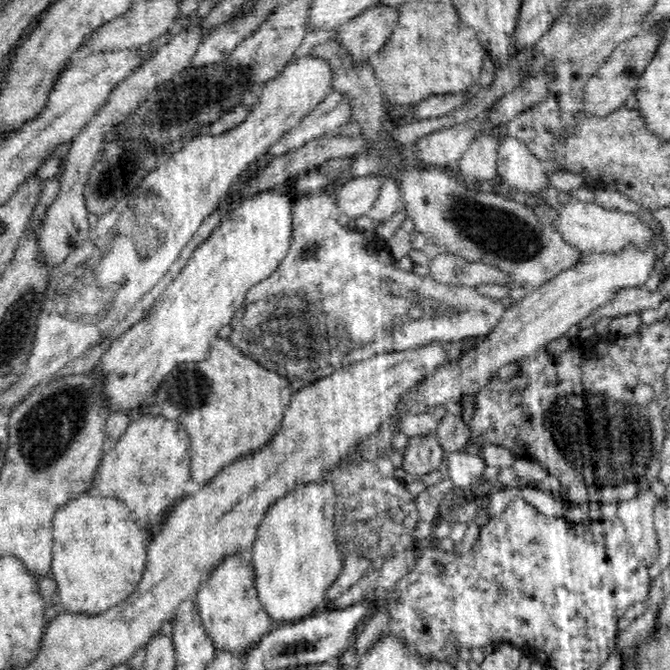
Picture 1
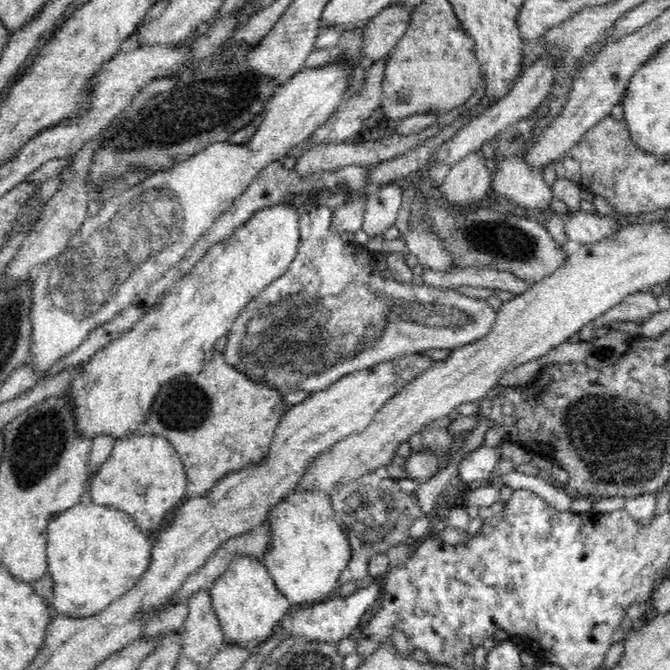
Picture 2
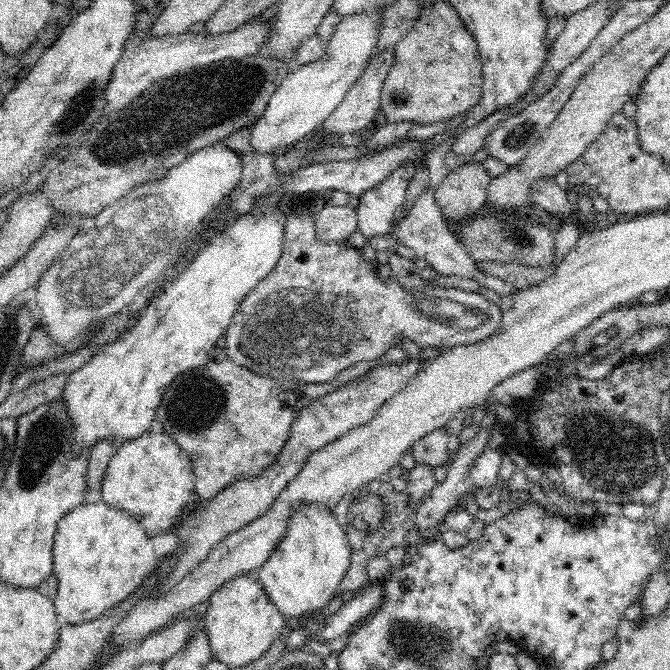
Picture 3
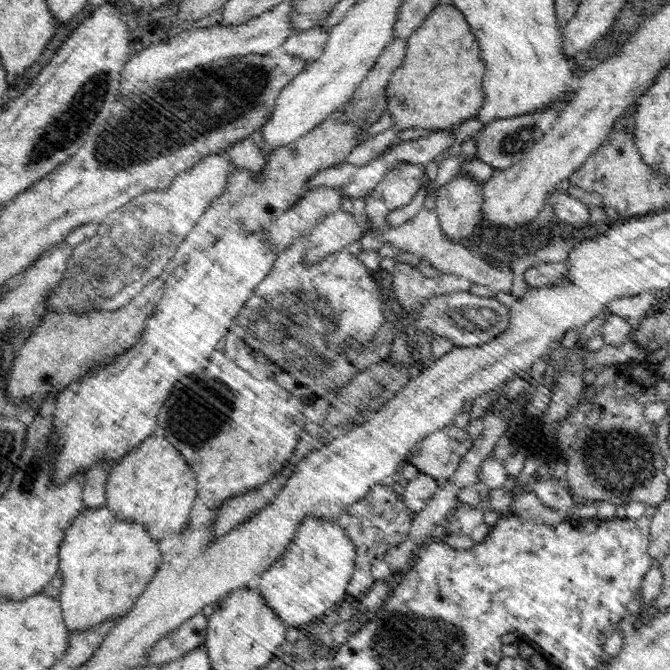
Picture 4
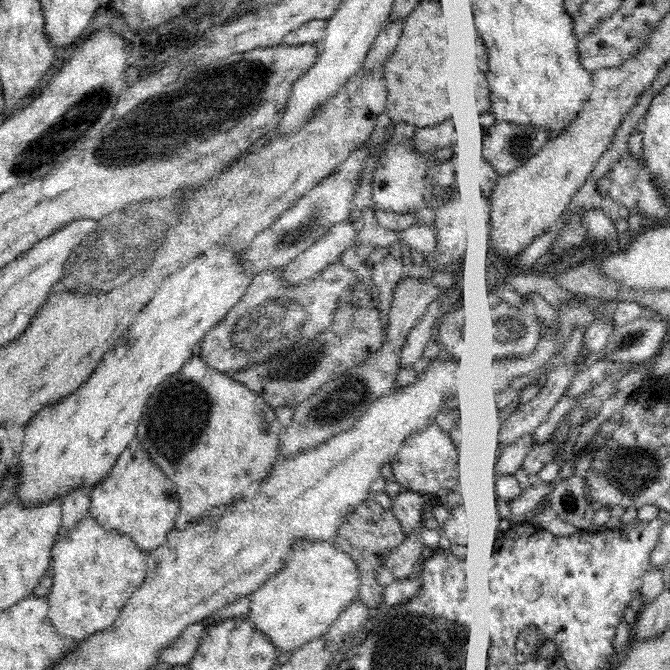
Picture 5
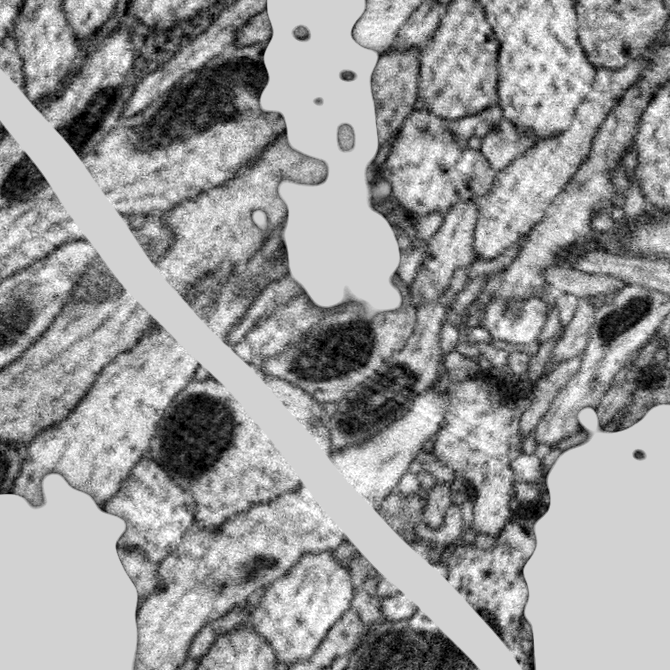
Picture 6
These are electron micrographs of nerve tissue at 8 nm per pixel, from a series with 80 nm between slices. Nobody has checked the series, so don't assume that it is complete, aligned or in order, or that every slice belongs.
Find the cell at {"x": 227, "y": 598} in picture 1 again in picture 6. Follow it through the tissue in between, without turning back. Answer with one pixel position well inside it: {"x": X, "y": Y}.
{"x": 242, "y": 663}

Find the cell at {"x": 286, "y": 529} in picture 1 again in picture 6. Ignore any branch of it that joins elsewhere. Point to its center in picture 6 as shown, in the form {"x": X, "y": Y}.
{"x": 296, "y": 614}

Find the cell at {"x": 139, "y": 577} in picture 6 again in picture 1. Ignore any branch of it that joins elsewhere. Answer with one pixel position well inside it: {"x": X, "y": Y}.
{"x": 99, "y": 551}

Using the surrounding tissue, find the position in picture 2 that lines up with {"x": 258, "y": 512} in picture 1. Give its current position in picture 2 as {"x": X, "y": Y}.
{"x": 256, "y": 506}

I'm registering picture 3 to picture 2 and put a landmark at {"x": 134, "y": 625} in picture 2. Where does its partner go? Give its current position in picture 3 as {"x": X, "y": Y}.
{"x": 130, "y": 627}

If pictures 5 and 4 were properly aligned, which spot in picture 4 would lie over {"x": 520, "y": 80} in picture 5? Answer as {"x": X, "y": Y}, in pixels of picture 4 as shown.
{"x": 519, "y": 85}

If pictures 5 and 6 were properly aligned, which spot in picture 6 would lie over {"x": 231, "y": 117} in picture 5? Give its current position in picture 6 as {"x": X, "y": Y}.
{"x": 240, "y": 108}

